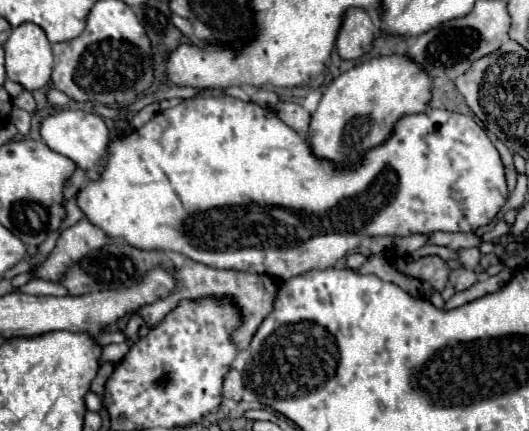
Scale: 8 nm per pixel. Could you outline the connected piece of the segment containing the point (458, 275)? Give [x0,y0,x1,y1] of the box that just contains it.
[450,268,478,290]

